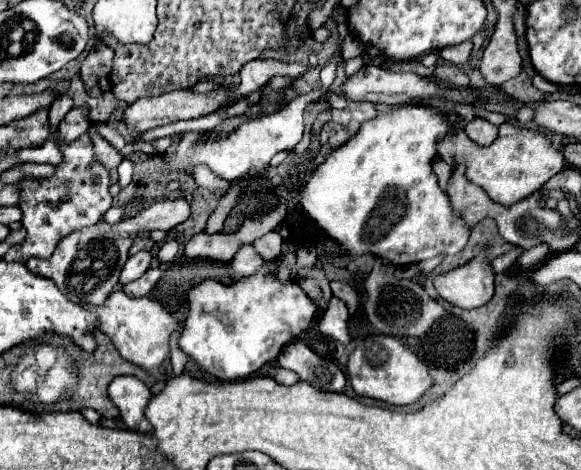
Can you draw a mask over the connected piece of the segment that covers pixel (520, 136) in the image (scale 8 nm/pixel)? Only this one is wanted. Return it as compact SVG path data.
M502 124L498 140L488 148L478 148L468 140L464 130L448 130L440 140L436 140L436 150L442 160L450 166L464 162L468 166L466 176L470 182L478 184L494 202L502 206L512 206L518 200L534 194L546 180L564 168L564 156L560 150L550 146L550 142L532 130L518 128L514 124Z

